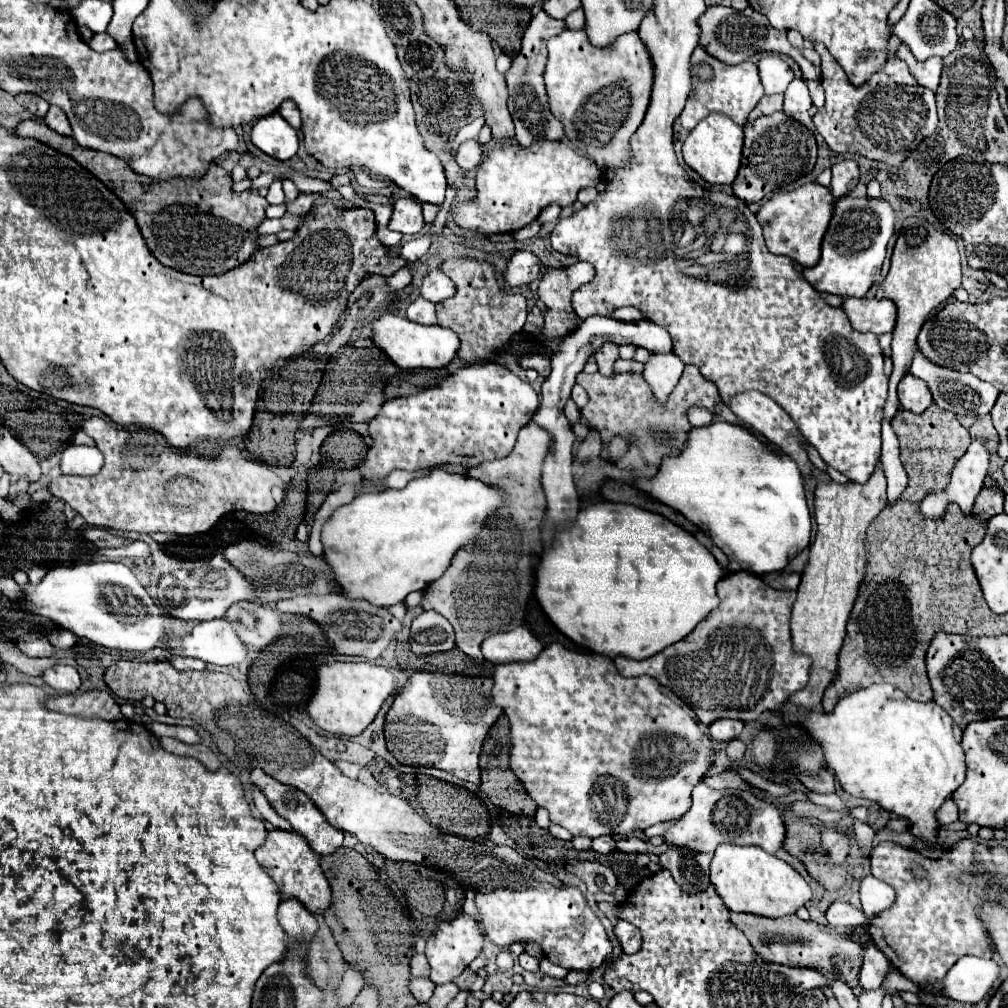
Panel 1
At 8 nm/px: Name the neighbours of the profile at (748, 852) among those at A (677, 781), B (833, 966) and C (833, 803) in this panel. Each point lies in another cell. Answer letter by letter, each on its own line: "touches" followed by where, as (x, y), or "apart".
A: apart
B: touches (761, 915)
C: apart

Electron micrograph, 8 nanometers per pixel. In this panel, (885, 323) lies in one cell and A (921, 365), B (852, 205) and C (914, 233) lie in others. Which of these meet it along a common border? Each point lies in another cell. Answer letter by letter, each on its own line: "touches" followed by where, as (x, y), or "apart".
A: apart
B: touches (854, 296)
C: touches (895, 309)

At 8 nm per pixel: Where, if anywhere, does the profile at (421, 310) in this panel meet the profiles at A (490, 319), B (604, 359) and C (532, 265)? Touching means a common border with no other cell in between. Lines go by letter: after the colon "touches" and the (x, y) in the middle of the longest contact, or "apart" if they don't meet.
A: touches (435, 314)
B: apart
C: apart

